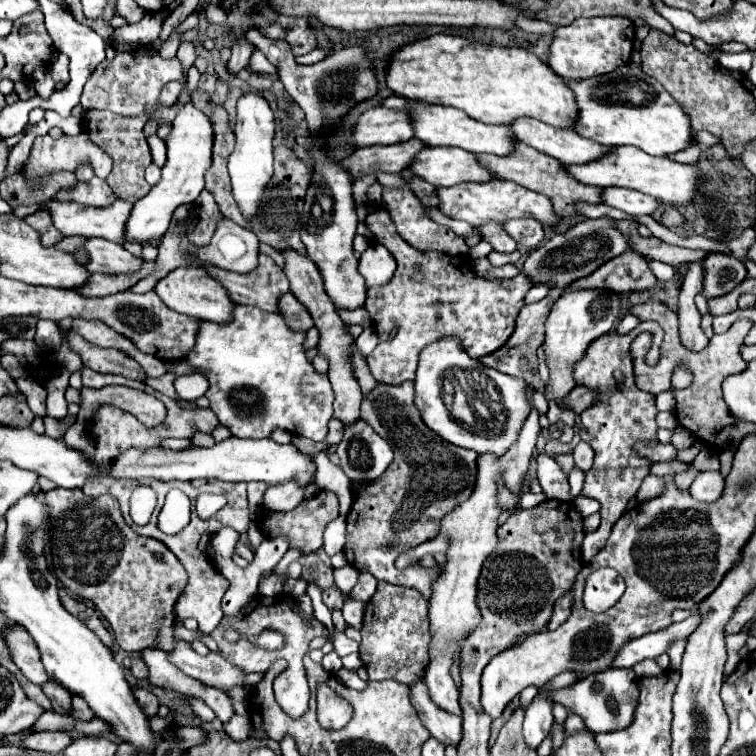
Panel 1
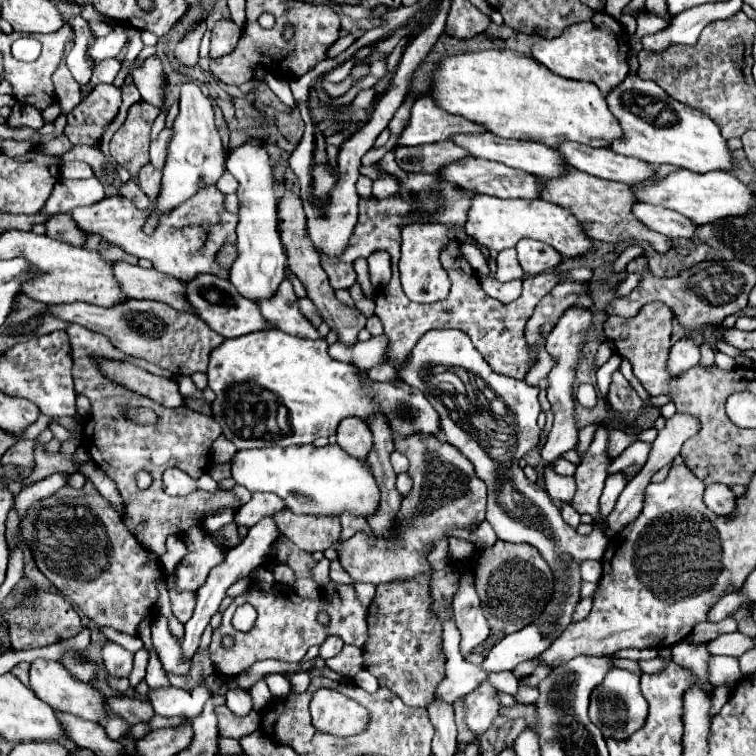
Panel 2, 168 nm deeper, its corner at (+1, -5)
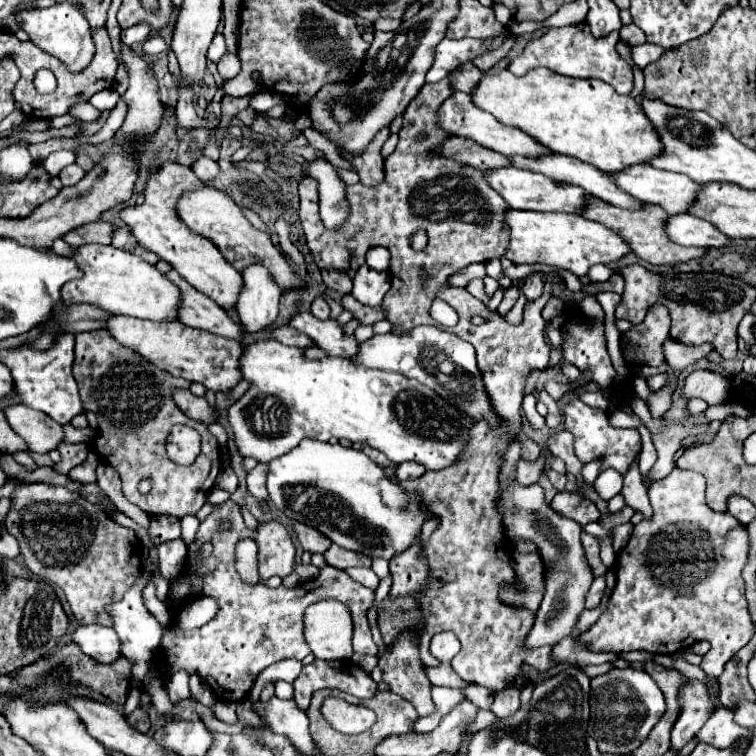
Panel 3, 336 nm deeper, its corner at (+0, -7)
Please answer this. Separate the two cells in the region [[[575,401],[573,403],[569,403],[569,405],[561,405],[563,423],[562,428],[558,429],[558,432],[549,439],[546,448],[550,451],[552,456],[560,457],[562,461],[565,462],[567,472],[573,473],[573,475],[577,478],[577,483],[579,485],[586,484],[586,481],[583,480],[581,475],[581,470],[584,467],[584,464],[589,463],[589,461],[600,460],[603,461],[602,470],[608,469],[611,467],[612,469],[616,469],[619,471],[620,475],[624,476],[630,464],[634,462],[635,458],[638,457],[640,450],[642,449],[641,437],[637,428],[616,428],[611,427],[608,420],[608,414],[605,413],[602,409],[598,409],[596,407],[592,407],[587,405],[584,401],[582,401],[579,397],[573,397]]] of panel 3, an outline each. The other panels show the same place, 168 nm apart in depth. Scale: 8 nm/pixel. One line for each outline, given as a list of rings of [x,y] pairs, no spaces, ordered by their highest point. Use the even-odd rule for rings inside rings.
[[[573,397],[575,401],[569,403],[569,405],[561,405],[563,423],[562,428],[566,431],[569,431],[575,437],[575,454],[580,461],[583,461],[583,464],[589,463],[589,461],[600,460],[603,461],[602,470],[616,469],[619,471],[620,475],[624,476],[630,464],[634,462],[635,458],[638,457],[640,450],[642,449],[641,437],[637,428],[616,428],[611,427],[608,420],[608,414],[605,413],[602,409],[592,407],[587,405],[579,397]]]
[[[563,428],[558,429],[558,432],[549,439],[546,448],[552,456],[560,457],[560,459],[565,462],[567,472],[573,473],[579,485],[582,483],[586,484],[586,481],[583,480],[581,475],[584,464],[575,454],[575,437],[572,433]]]

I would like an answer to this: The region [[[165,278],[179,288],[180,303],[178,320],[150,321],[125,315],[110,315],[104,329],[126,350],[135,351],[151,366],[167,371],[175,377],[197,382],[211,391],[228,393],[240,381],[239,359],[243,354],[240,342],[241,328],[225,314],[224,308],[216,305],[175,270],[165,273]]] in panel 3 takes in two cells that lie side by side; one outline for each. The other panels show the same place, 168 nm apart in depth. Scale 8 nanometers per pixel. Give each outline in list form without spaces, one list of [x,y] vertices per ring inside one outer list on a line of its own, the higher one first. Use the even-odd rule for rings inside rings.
[[[171,270],[164,276],[171,281],[171,284],[175,284],[179,288],[178,321],[191,328],[240,341],[241,328],[229,319],[224,308],[216,305],[213,299],[189,285],[177,271]]]
[[[110,315],[104,329],[126,350],[135,351],[151,366],[175,377],[197,382],[211,391],[228,393],[240,381],[239,359],[243,354],[240,341],[191,328],[178,320],[150,321],[125,315]]]

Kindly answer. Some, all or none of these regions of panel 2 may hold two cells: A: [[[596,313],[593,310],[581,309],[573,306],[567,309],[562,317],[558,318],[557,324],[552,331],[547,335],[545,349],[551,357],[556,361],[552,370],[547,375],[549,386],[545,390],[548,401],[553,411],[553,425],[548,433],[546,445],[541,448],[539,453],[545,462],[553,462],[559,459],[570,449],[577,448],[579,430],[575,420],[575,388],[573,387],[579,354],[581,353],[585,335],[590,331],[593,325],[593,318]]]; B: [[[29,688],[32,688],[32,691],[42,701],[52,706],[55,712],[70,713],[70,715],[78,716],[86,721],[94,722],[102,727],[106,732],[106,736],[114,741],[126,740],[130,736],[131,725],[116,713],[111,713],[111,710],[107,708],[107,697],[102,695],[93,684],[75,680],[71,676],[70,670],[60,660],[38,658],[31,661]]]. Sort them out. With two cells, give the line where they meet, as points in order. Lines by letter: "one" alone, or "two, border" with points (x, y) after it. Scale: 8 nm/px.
A: one
B: one

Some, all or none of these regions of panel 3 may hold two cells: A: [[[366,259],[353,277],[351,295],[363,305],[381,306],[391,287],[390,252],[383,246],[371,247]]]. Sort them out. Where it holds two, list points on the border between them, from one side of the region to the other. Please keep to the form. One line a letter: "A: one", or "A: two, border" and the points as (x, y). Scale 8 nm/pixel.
A: two, border (366, 261), (369, 266), (380, 272), (389, 272)

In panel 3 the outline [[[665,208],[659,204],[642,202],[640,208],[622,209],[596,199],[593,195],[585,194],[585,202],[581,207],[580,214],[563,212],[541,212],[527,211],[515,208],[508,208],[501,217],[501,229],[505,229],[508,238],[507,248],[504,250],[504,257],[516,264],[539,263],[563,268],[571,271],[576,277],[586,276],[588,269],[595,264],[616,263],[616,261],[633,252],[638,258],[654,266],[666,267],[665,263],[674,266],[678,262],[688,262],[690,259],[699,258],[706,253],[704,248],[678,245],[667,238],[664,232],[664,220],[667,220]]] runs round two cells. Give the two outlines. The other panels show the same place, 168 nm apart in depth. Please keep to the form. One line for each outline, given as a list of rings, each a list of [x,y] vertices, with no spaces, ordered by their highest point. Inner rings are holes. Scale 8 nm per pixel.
[[[585,194],[585,202],[581,207],[580,215],[584,219],[596,221],[607,229],[611,229],[627,243],[631,252],[654,266],[665,268],[665,263],[671,263],[671,266],[674,266],[678,262],[688,262],[706,253],[704,248],[678,245],[667,238],[664,232],[664,220],[667,220],[668,214],[659,204],[642,202],[640,208],[622,209],[622,207],[596,199],[593,195]]]
[[[508,208],[501,217],[501,229],[505,229],[508,238],[507,248],[504,250],[504,257],[516,264],[539,263],[563,268],[571,271],[576,277],[586,276],[588,269],[595,264],[616,263],[616,261],[631,252],[627,243],[615,234],[611,229],[596,221],[584,219],[580,214],[563,212],[541,212],[527,211],[515,208]]]

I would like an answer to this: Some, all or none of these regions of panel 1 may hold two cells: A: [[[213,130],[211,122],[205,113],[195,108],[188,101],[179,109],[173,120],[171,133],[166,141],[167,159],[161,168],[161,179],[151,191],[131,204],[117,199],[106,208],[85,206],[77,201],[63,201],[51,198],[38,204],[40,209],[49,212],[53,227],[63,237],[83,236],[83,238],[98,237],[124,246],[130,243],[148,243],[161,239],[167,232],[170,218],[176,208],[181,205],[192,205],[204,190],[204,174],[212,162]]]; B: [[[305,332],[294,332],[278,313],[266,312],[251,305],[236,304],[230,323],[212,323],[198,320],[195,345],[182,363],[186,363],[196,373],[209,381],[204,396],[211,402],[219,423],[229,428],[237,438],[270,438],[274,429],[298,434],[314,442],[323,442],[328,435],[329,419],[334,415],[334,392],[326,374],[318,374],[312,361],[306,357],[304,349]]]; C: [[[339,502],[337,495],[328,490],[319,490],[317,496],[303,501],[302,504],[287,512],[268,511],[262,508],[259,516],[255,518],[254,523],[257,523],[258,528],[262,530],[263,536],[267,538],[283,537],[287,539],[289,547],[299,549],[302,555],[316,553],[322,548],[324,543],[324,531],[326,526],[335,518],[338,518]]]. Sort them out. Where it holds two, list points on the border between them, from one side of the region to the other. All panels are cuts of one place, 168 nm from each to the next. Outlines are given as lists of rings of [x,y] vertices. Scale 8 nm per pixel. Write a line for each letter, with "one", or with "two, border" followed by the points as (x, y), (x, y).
A: two, border (132, 204), (125, 221), (123, 233), (123, 238), (127, 244)
B: one
C: one

